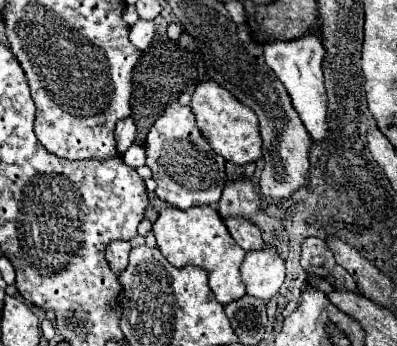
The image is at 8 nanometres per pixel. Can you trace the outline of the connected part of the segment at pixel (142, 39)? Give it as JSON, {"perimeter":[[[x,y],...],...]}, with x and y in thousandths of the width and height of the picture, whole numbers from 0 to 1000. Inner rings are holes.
{"perimeter":[[[348,58],[332,81],[327,81],[327,121],[353,139],[353,145],[368,145],[388,110],[388,92],[393,92],[393,75],[388,64],[373,64],[373,58]]]}

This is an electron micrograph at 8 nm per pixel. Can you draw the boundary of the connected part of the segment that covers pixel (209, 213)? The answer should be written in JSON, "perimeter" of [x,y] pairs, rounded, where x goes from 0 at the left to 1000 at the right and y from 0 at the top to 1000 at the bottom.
{"perimeter":[[[418,595],[403,607],[383,665],[398,694],[398,723],[428,763],[443,775],[504,769],[524,786],[524,815],[549,873],[579,879],[620,850],[615,815],[605,809],[605,763],[620,728],[584,694],[564,636],[534,595],[489,595],[474,607]]]}

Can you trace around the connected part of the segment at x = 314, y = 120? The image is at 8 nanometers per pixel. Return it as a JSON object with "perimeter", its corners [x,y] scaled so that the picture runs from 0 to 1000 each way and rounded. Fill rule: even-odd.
{"perimeter":[[[781,92],[751,116],[736,121],[685,121],[665,133],[665,173],[690,202],[690,214],[705,225],[715,254],[725,260],[736,283],[736,306],[756,329],[756,347],[766,370],[776,376],[781,399],[806,410],[816,393],[826,393],[826,347],[821,347],[821,266],[816,266],[816,214],[811,214],[811,168],[816,139],[811,116],[796,92]]]}

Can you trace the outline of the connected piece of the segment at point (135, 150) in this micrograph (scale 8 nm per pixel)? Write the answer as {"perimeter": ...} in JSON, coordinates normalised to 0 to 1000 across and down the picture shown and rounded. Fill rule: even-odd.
{"perimeter":[[[332,422],[307,457],[312,457],[312,468],[317,468],[322,480],[332,480],[332,486],[363,480],[363,462],[368,462],[368,451],[363,451],[363,428],[358,428],[358,422]]]}

